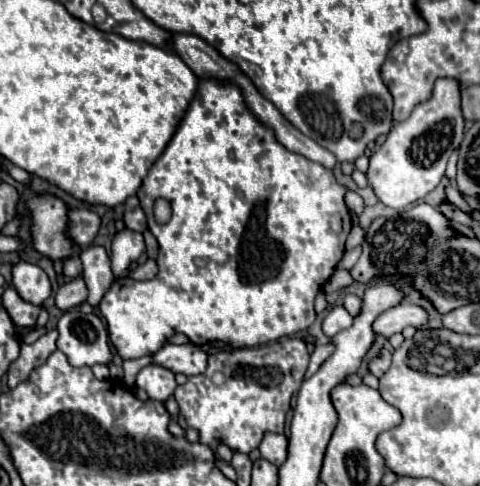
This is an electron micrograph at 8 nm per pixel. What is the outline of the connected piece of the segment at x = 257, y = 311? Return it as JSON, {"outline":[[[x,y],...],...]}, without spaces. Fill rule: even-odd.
{"outline":[[[212,77],[200,79],[198,93],[194,95],[190,107],[186,109],[176,133],[172,135],[164,153],[150,167],[150,171],[146,173],[146,177],[138,189],[138,199],[140,199],[140,205],[146,213],[148,229],[152,231],[152,235],[158,239],[158,245],[160,245],[160,255],[156,259],[160,273],[152,281],[136,281],[132,277],[120,277],[112,283],[112,287],[108,289],[104,299],[100,301],[100,311],[108,323],[110,341],[118,349],[118,355],[122,359],[134,359],[134,357],[142,357],[148,353],[156,353],[164,345],[166,337],[170,337],[174,333],[184,333],[192,343],[198,343],[198,345],[204,345],[210,341],[224,341],[230,347],[240,349],[240,347],[264,345],[264,343],[278,341],[282,337],[290,337],[290,335],[296,335],[300,331],[306,331],[316,321],[314,299],[316,299],[318,291],[324,287],[324,283],[330,279],[330,275],[334,273],[336,265],[340,263],[340,259],[344,255],[346,237],[352,229],[352,217],[350,217],[350,211],[344,203],[346,191],[348,191],[346,185],[338,183],[332,169],[326,169],[320,163],[308,161],[306,157],[300,157],[298,153],[290,153],[282,143],[278,143],[274,131],[270,127],[266,127],[248,109],[246,99],[242,95],[242,89],[236,83],[218,81]],[[160,197],[166,199],[172,207],[172,217],[164,225],[156,223],[156,219],[154,219],[154,201]]]}

